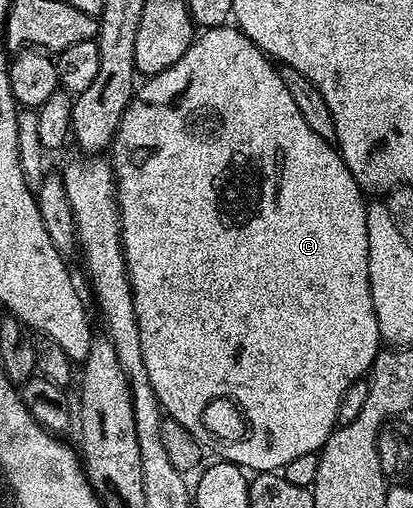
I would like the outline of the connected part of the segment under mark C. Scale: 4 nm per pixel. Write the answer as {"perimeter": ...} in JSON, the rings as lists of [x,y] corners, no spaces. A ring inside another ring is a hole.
{"perimeter":[[[223,26],[220,28],[207,28],[195,39],[194,43],[184,50],[184,58],[180,62],[172,62],[168,70],[160,74],[149,77],[145,81],[146,85],[137,89],[136,95],[131,100],[130,105],[124,110],[120,118],[118,132],[114,136],[112,145],[112,167],[114,170],[114,182],[118,190],[118,213],[122,223],[122,244],[125,250],[126,268],[129,270],[130,285],[134,294],[134,309],[137,312],[137,322],[140,326],[140,344],[144,354],[144,368],[148,370],[148,382],[152,382],[152,390],[156,398],[162,403],[163,413],[169,419],[175,420],[188,434],[192,434],[198,439],[203,449],[215,452],[215,457],[228,460],[232,464],[238,465],[243,470],[251,473],[259,472],[278,472],[292,458],[300,458],[300,454],[312,454],[318,452],[326,444],[334,429],[339,427],[338,411],[340,402],[352,386],[352,382],[363,379],[369,373],[370,367],[374,365],[374,360],[380,351],[383,343],[382,335],[376,322],[376,310],[372,306],[372,290],[368,282],[368,226],[366,225],[366,206],[362,187],[356,182],[356,178],[348,170],[348,166],[342,161],[342,154],[331,141],[320,138],[320,134],[315,134],[304,122],[304,117],[300,114],[300,109],[296,107],[292,94],[288,94],[288,86],[282,80],[281,71],[270,65],[270,60],[261,52],[259,45],[255,41],[249,40],[237,26]]]}

